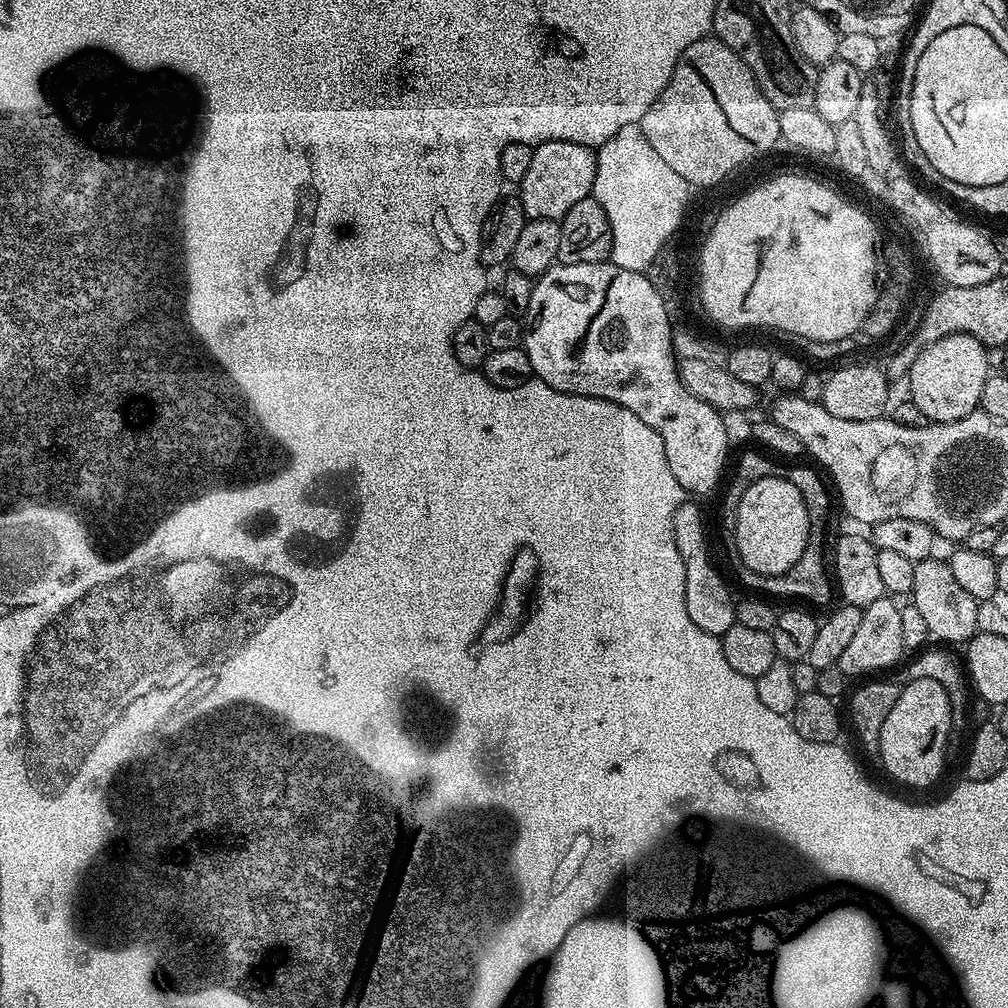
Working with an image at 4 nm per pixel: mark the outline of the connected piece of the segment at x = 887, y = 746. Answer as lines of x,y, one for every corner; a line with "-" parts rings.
931,678
910,681
901,687
898,700
882,725
878,760
900,784
928,788
944,772
944,755
950,752
951,702
947,692

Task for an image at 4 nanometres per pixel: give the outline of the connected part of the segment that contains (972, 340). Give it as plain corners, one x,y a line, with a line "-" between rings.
967,332
952,333
933,345
928,345
915,358
906,377
907,395
929,422
945,424
958,422
966,414
977,411
982,398
982,385
990,375
989,349
978,338

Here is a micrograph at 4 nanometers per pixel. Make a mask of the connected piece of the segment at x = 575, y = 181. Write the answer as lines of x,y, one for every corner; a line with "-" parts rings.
547,140
532,149
530,170
518,185
518,199
528,220
563,220
570,206
593,195
596,186
596,152
578,142

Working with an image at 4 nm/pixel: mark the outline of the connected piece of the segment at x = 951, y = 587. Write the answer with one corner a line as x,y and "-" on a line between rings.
929,558
917,560
914,566
914,586
910,593
910,602
918,606
928,627
929,637
933,641
945,640
948,644
960,644
972,639
976,635
976,623
978,622
978,601
966,590
962,590
961,584
954,578
947,559

